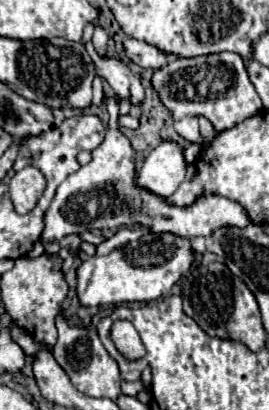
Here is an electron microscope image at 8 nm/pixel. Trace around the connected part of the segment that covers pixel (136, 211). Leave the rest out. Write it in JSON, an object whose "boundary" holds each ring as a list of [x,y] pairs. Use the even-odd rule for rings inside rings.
{"boundary":[[[105,97],[104,102],[109,113],[106,138],[92,152],[90,164],[70,174],[56,188],[52,204],[44,214],[44,232],[40,238],[42,244],[62,240],[68,234],[80,234],[86,230],[86,226],[94,226],[94,230],[104,230],[104,228],[142,224],[142,226],[150,226],[152,232],[156,234],[170,232],[170,234],[190,240],[196,236],[208,236],[224,226],[246,228],[250,224],[250,218],[244,214],[244,208],[238,202],[232,202],[222,196],[204,196],[196,200],[192,206],[176,208],[176,206],[166,204],[160,196],[154,196],[134,186],[134,160],[132,160],[134,152],[130,148],[130,140],[126,140],[124,134],[120,134],[119,100],[114,97]],[[80,206],[84,206],[82,212],[80,212]],[[86,220],[90,224],[84,224]]]}

